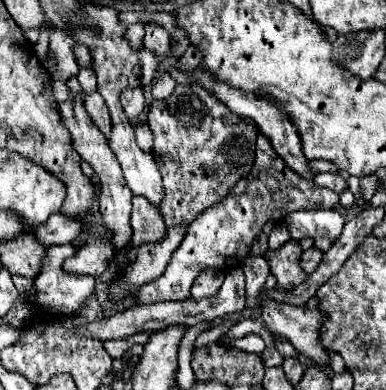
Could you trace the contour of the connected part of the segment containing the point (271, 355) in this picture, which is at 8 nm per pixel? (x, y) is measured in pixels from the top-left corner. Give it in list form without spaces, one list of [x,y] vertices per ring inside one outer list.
[[[265,349],[261,357],[265,361],[265,367],[281,367],[283,365],[283,355],[277,349]]]

